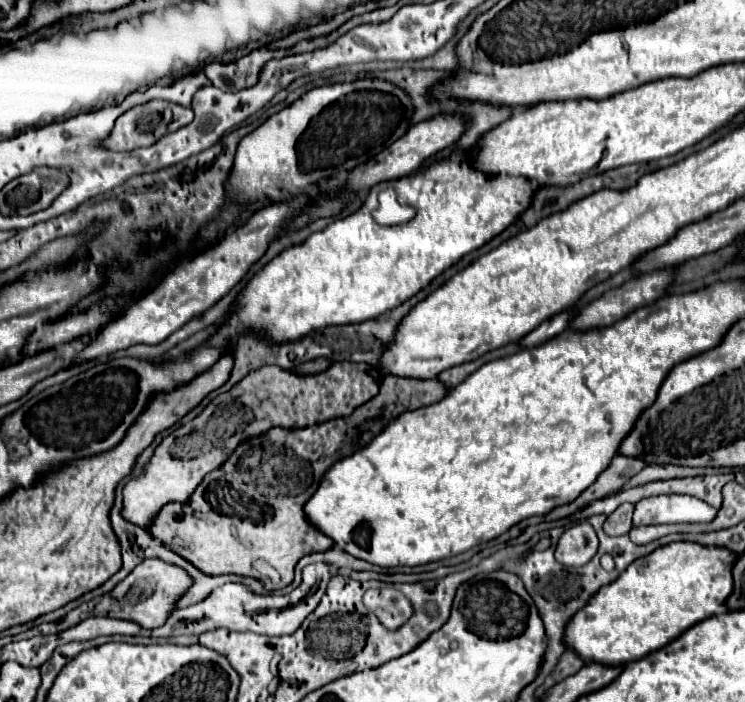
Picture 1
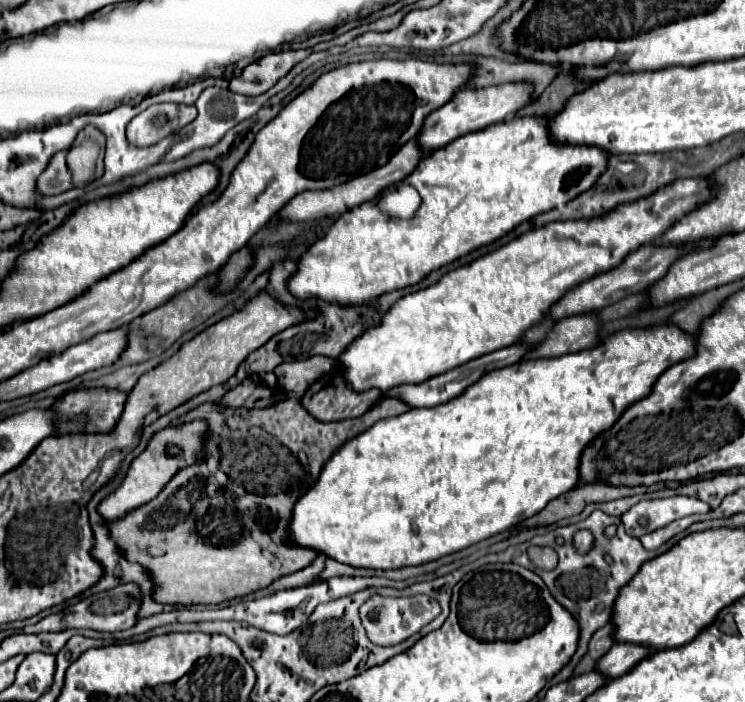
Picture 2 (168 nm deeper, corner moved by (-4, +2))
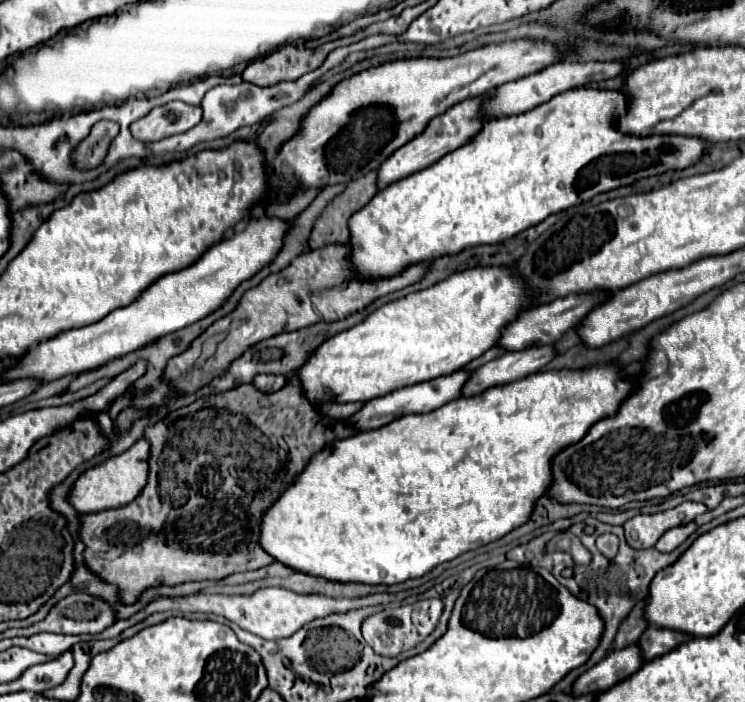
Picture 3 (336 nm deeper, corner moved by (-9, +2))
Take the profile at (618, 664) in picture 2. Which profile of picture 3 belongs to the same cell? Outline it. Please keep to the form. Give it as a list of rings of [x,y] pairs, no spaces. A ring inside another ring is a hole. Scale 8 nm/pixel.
[[[649,627],[641,639],[639,639],[639,647],[643,649],[643,657],[645,661],[665,655],[671,649],[675,649],[677,645],[681,645],[683,641],[689,641],[691,635],[689,633],[681,633],[675,629],[663,629],[663,627]]]

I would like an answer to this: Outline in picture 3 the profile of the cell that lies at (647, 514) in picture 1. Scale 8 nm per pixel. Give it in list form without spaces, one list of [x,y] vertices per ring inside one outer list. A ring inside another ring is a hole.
[[[685,501],[677,505],[675,509],[655,513],[655,515],[637,515],[629,519],[623,529],[625,529],[625,539],[633,549],[649,549],[655,547],[659,537],[679,525],[685,525],[687,521],[693,521],[697,515],[705,513],[707,507],[703,503],[693,503]]]

